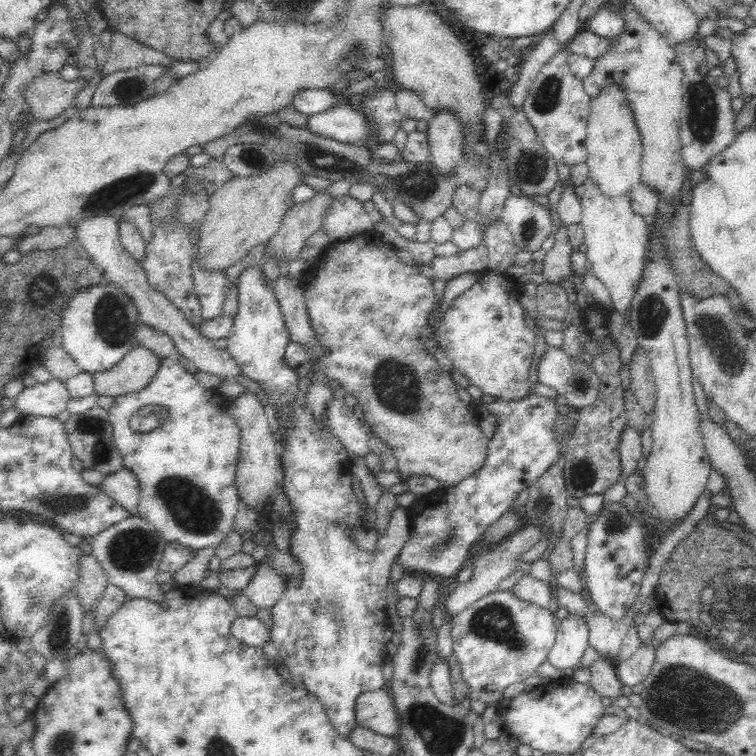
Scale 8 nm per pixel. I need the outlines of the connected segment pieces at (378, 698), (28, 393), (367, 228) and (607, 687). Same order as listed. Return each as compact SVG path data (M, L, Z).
M386 688L360 694L356 698L354 717L360 727L366 727L380 735L398 737L400 721Z
M50 379L45 383L28 382L22 390L18 391L16 411L24 416L56 417L67 409L70 393L65 382Z
M347 193L331 205L332 208L326 208L321 230L332 243L374 231L375 221L364 209L363 202Z
M602 655L589 666L591 679L589 686L602 697L611 697L615 700L621 695L623 684L617 675L616 663L606 659Z

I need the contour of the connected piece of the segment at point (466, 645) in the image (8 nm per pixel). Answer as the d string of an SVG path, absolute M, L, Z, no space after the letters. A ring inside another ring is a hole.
M496 590L478 598L476 602L453 618L451 621L453 623L451 632L453 654L460 663L464 681L469 684L475 695L482 690L502 693L511 684L523 682L528 676L536 673L538 666L542 666L548 660L548 652L552 650L555 643L557 628L553 614L554 609L535 606L517 598L510 590Z

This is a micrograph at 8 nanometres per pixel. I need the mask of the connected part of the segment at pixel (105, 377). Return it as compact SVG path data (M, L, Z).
M146 346L134 347L118 365L92 373L94 390L98 396L114 397L142 390L156 374L161 360Z

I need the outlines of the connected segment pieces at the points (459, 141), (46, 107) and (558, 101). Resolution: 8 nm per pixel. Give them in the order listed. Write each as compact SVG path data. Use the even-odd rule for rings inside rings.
M439 111L430 114L427 136L431 153L430 163L444 176L456 172L464 156L462 125L458 117L450 111Z
M60 74L45 75L31 82L24 98L32 121L50 121L73 106L76 94L84 88L83 78L66 81Z
M566 50L555 52L542 65L522 110L547 155L552 156L557 163L564 163L571 167L573 164L584 163L587 160L587 149L584 145L592 98L586 94L583 82L570 71L567 63L569 53Z

